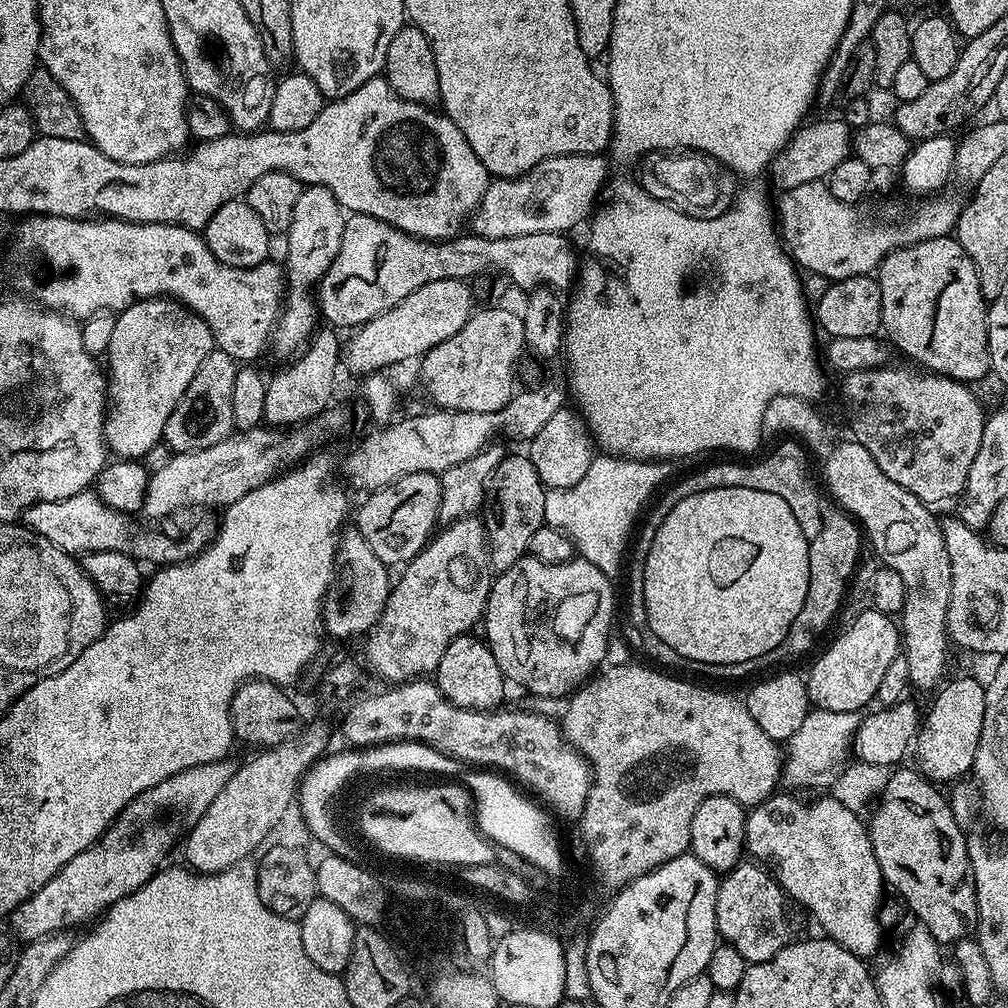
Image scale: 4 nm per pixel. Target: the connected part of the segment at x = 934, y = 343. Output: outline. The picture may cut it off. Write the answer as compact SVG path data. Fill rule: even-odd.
M951 235L939 236L933 240L919 240L917 244L908 244L904 248L896 248L885 260L880 263L878 269L878 279L880 289L882 290L882 332L885 337L894 345L900 352L905 352L912 361L915 362L921 369L929 372L934 372L938 376L949 376L952 380L963 380L965 382L973 382L972 380L980 380L984 375L989 375L992 372L992 363L990 362L990 354L988 353L988 310L986 301L980 283L978 282L978 273L974 262L970 262L970 258L966 254L966 250L962 250L962 246Z

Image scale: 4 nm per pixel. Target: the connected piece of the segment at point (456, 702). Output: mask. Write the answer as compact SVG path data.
M476 634L456 636L454 642L446 646L446 654L442 654L442 662L438 662L434 673L434 682L454 706L475 708L477 712L490 712L501 707L500 699L504 696L506 677L498 666L494 654L488 649L487 643L477 636Z

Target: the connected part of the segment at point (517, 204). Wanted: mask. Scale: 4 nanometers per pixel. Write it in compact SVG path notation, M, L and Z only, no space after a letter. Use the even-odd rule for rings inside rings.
M600 154L551 156L521 176L493 179L470 217L471 231L490 239L547 232L571 233L575 224L583 225L591 217L601 199L609 164L604 158Z

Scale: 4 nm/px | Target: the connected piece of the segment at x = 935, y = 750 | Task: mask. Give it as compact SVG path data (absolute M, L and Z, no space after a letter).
M960 676L957 680L950 680L935 693L936 701L933 702L928 716L926 712L923 717L914 741L917 760L915 763L919 771L933 782L941 782L940 780L956 782L972 772L986 718L985 685L979 684L972 676Z

